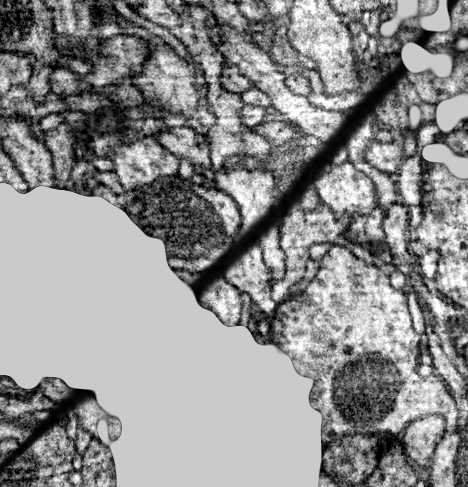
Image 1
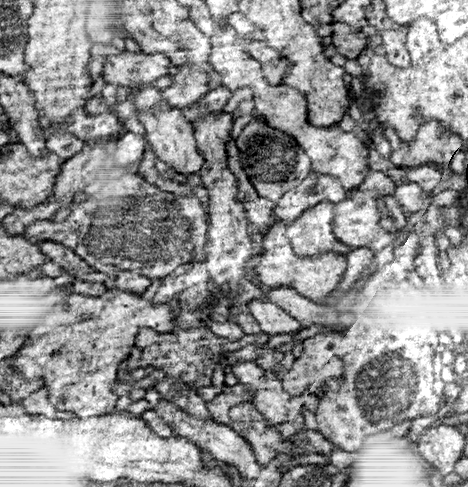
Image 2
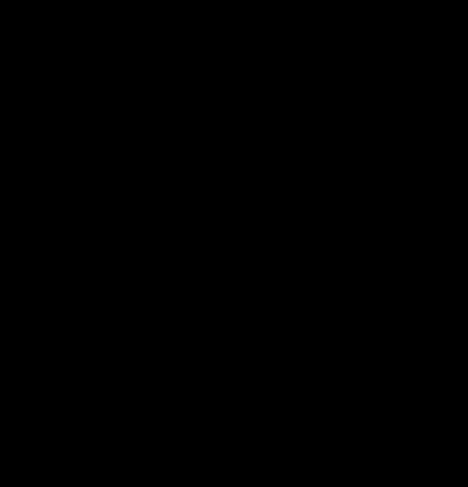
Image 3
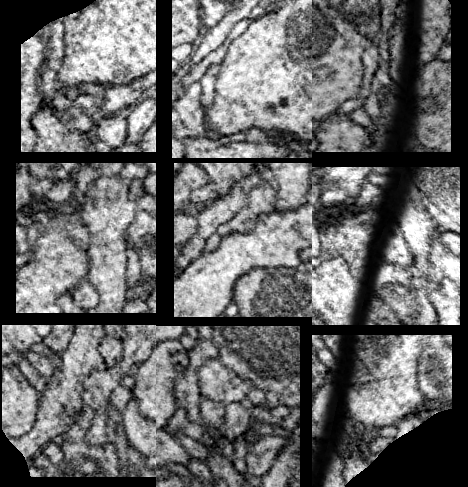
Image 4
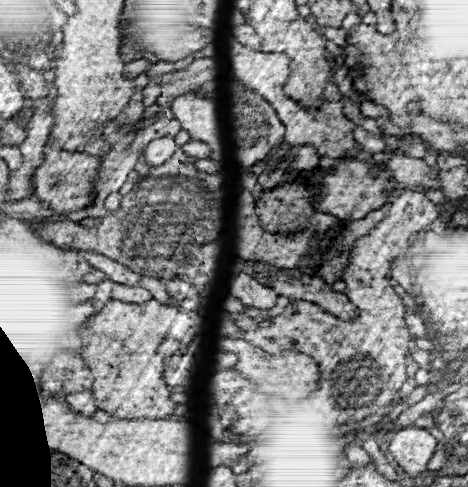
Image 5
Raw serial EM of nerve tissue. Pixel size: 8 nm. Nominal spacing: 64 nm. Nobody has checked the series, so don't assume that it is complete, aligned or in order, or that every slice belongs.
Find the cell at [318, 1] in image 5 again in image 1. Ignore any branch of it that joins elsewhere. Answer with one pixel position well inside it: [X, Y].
[370, 20]

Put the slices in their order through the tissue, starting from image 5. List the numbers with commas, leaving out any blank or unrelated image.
5, 2, 4, 1

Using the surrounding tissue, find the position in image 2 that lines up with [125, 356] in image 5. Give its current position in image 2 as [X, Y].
[79, 352]

